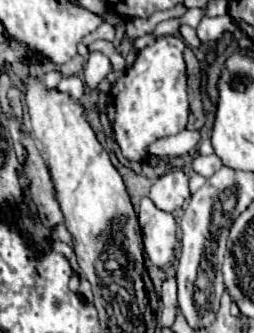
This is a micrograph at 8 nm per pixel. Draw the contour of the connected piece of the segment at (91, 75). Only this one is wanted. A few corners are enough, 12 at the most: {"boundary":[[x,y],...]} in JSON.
{"boundary":[[93,51],[85,65],[85,83],[97,83],[111,71],[109,57]]}

